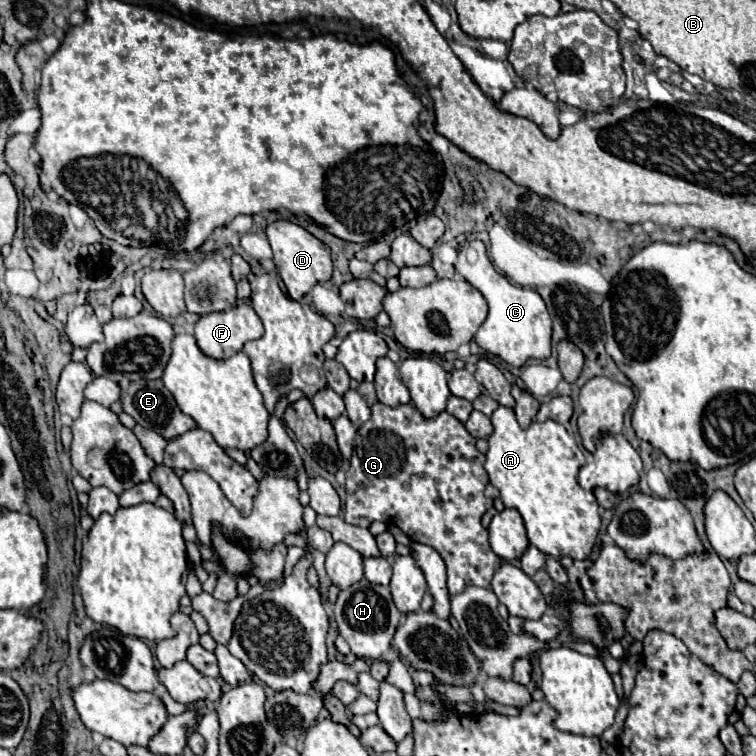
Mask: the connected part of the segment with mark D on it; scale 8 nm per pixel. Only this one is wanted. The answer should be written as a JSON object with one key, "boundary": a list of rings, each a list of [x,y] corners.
{"boundary":[[[276,221],[266,227],[266,235],[274,251],[274,263],[276,263],[278,275],[282,277],[286,291],[294,301],[300,301],[316,283],[328,281],[332,277],[330,249],[312,233],[308,233],[304,227],[290,221]]]}

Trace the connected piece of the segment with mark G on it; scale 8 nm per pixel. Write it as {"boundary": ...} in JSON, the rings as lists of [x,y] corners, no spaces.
{"boundary":[[[382,403],[372,405],[372,417],[356,435],[350,469],[346,471],[346,513],[344,519],[358,527],[370,527],[374,521],[396,523],[408,537],[434,547],[448,569],[450,595],[462,593],[466,587],[490,587],[494,571],[502,559],[488,545],[488,531],[482,527],[482,515],[492,507],[492,499],[484,495],[488,473],[484,471],[484,455],[476,449],[476,439],[466,427],[442,411],[426,419],[412,403],[388,407]]]}

